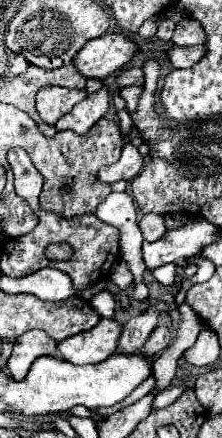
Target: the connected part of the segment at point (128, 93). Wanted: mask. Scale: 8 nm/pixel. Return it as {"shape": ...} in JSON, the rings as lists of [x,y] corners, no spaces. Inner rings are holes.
{"shape":[[[124,87],[122,91],[120,91],[122,95],[124,95],[124,101],[128,103],[128,113],[134,113],[136,111],[136,107],[138,107],[138,101],[140,101],[140,95],[142,95],[142,87]]]}

